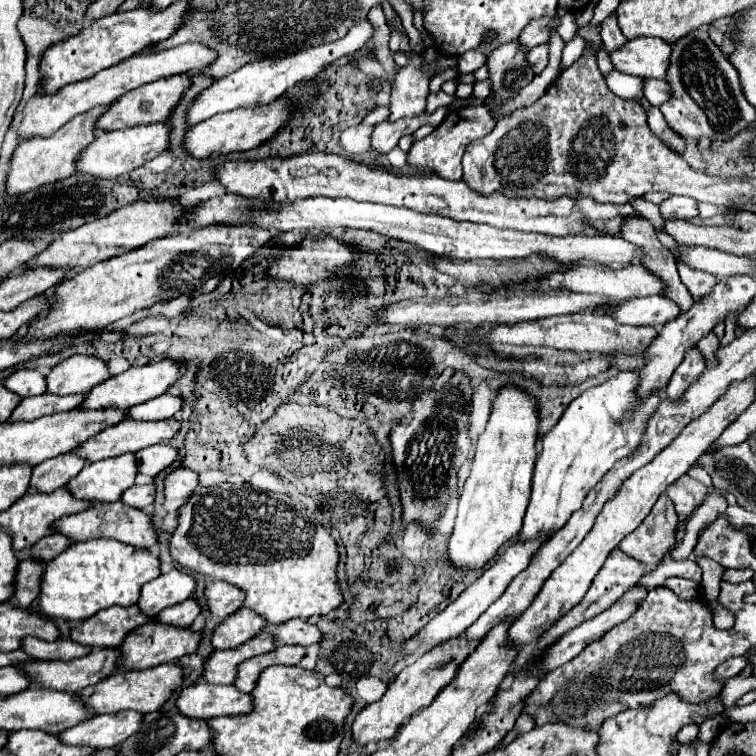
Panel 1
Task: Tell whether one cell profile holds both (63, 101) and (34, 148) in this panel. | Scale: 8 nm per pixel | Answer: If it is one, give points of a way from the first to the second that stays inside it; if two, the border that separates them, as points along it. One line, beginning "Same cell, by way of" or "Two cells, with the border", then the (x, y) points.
Two cells, with the border (23, 140), (29, 140), (33, 137), (51, 136), (56, 130), (64, 126), (66, 122), (74, 118), (74, 116), (90, 110)

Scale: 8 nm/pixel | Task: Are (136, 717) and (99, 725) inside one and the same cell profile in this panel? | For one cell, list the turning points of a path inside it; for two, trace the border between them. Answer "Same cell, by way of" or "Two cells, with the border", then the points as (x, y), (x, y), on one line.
Same cell, by way of (112, 722)

